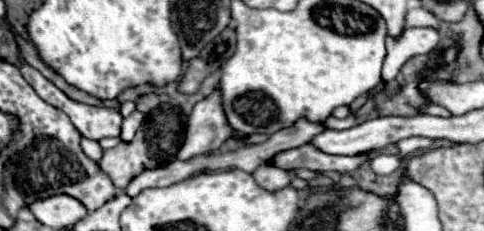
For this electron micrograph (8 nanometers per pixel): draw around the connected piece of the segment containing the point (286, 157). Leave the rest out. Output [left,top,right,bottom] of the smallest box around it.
[273,144,371,172]

